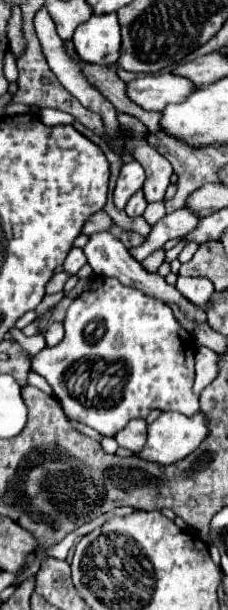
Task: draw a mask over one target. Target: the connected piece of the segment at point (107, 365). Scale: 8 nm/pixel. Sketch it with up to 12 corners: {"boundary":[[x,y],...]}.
{"boundary":[[96,276],[30,368],[116,436],[200,410],[196,342],[164,302]]}

